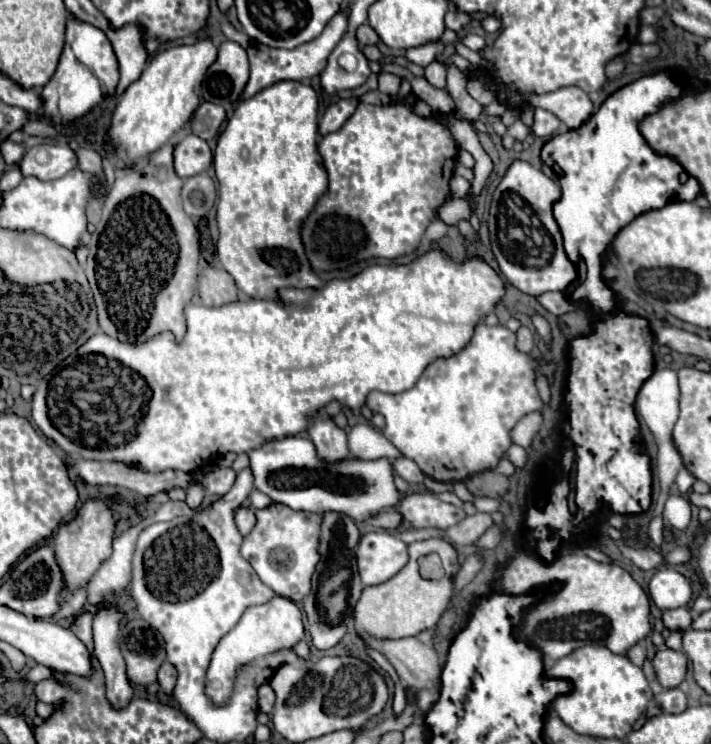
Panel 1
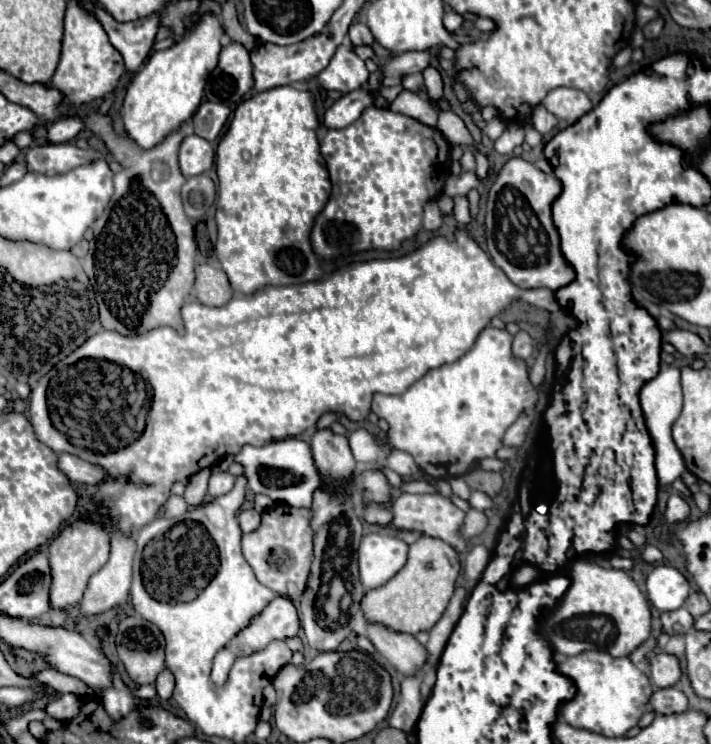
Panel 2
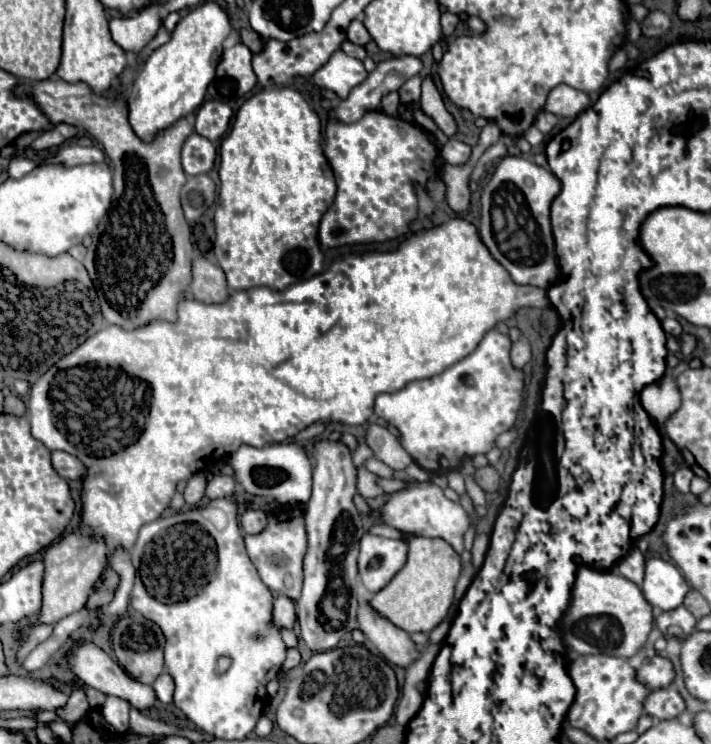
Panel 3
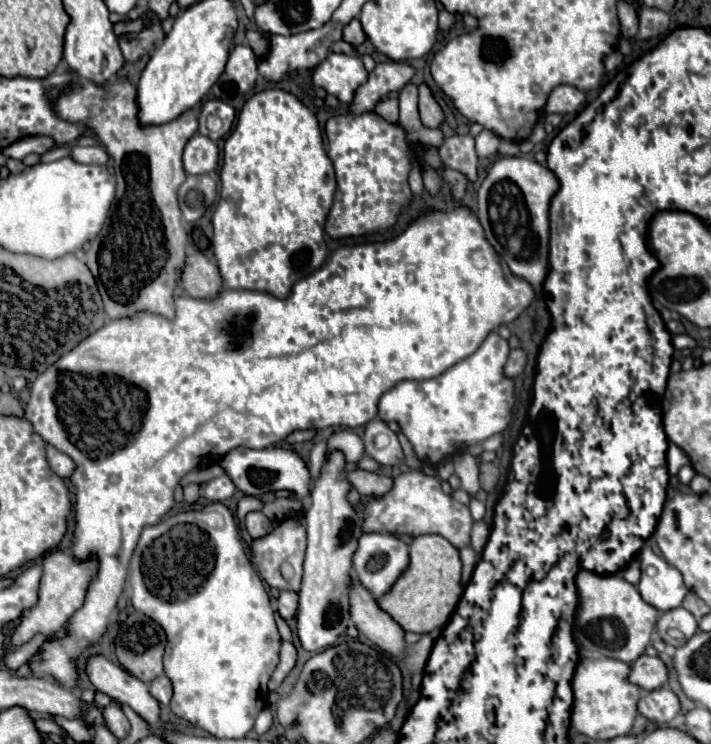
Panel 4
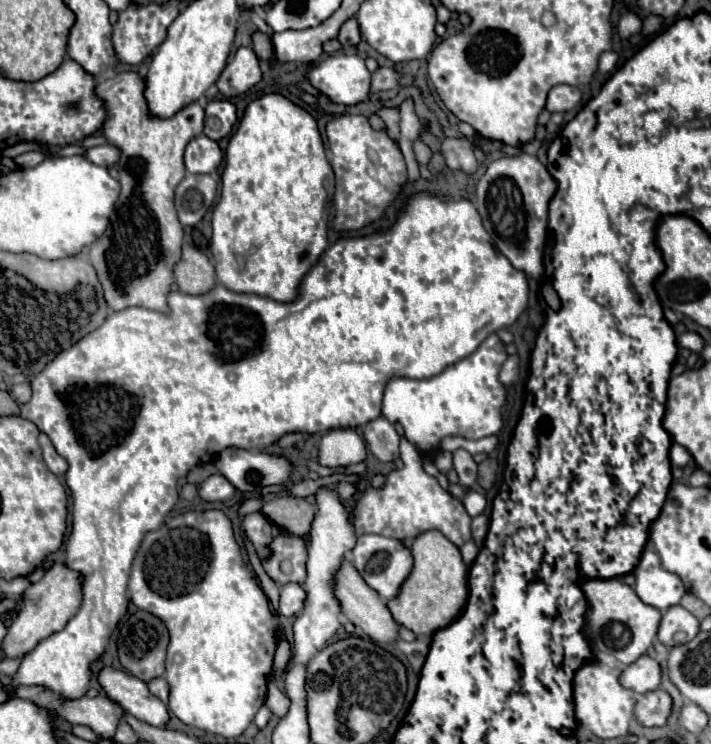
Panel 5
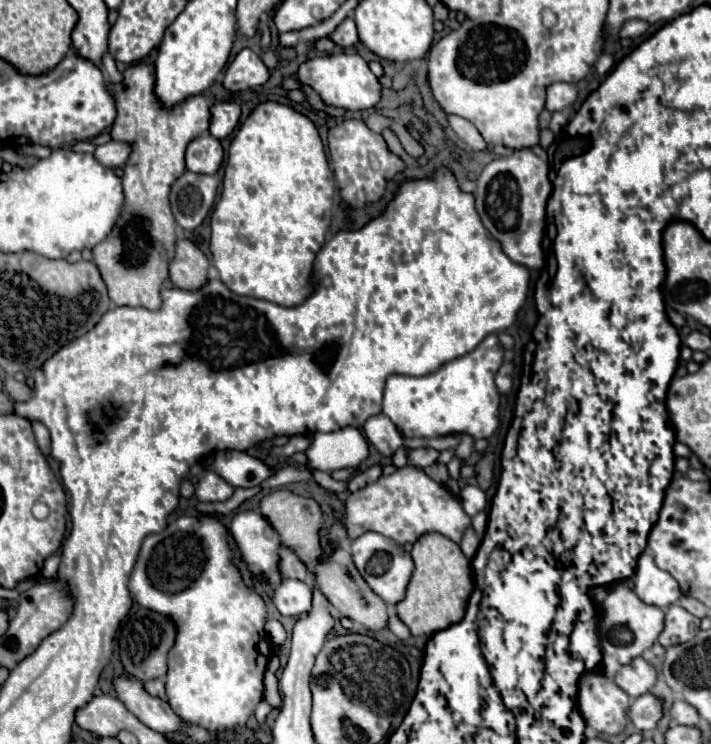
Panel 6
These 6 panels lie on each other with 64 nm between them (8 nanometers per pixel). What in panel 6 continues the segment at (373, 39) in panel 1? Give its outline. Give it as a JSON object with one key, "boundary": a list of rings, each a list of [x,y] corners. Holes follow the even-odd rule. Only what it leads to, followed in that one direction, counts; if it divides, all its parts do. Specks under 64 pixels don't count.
{"boundary":[[[346,16],[342,20],[342,24],[330,34],[330,40],[342,48],[350,48],[354,44],[358,44],[358,32],[356,32],[356,24],[350,16]]]}

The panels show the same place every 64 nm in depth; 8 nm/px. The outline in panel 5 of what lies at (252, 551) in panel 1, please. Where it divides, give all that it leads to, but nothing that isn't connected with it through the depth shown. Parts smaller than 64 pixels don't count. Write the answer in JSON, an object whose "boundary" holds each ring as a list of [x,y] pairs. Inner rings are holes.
{"boundary":[[[280,534],[270,544],[272,558],[264,560],[264,570],[268,576],[284,586],[288,582],[302,584],[306,580],[306,544],[302,538],[292,538],[288,534]]]}

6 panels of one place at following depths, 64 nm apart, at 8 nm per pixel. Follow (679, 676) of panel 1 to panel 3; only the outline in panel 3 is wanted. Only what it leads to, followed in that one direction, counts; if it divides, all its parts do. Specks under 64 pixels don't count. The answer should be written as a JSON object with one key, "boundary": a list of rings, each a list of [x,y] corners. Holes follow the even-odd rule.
{"boundary":[[[658,654],[654,658],[646,658],[642,662],[642,666],[636,670],[636,680],[642,682],[650,690],[666,688],[674,680],[672,662],[664,656],[658,656]]]}

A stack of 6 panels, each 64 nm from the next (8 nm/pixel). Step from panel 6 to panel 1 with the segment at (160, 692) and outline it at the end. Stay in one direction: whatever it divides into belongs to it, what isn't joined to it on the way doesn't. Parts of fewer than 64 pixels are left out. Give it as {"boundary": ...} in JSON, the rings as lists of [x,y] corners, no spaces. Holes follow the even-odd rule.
{"boundary":[[[164,662],[162,668],[158,670],[158,684],[164,694],[172,694],[174,686],[176,686],[176,670],[170,662]]]}

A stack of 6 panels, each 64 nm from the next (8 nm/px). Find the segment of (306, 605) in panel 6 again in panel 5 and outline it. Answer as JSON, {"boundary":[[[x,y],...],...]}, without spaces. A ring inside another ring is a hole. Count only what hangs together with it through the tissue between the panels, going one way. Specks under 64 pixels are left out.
{"boundary":[[[290,582],[280,588],[280,614],[282,616],[294,616],[294,612],[302,610],[306,602],[306,590],[302,584]]]}

